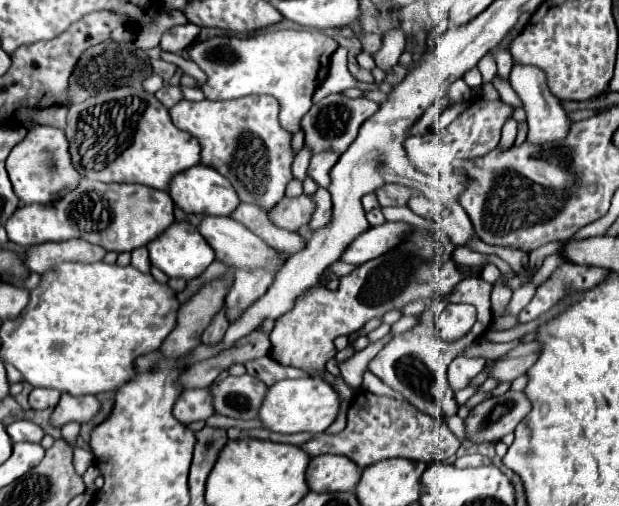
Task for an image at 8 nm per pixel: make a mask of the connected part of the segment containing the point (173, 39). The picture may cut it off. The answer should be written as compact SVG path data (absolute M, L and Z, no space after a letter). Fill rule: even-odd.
M192 23L178 25L178 27L172 27L164 33L160 47L162 47L162 51L168 51L168 53L180 53L180 51L188 49L196 41L198 35L200 35L198 25L192 25Z

